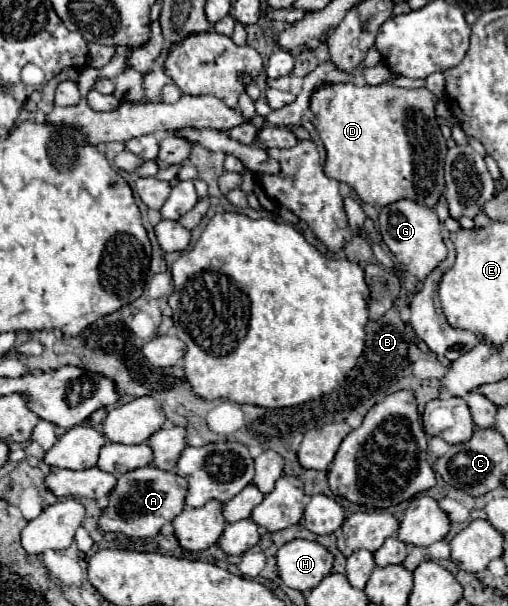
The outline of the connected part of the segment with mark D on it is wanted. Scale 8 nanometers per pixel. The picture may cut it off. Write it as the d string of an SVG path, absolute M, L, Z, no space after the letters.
M323 83L319 85L313 93L311 93L311 113L315 117L315 127L317 127L317 133L325 145L325 151L327 151L327 161L325 161L325 173L331 177L331 179L337 179L337 181L345 181L357 195L363 203L369 203L369 205L375 205L375 207L383 207L383 205L389 205L389 203L395 203L397 199L415 199L417 203L423 203L427 207L435 207L439 195L443 193L445 189L445 181L443 181L443 161L445 161L445 153L447 153L447 143L445 143L445 137L441 135L439 131L439 123L435 119L435 111L433 111L433 105L435 105L437 97L429 91L429 89L403 89L403 87L395 87L395 85L389 85L389 83L381 83L381 85L355 85L355 83Z

